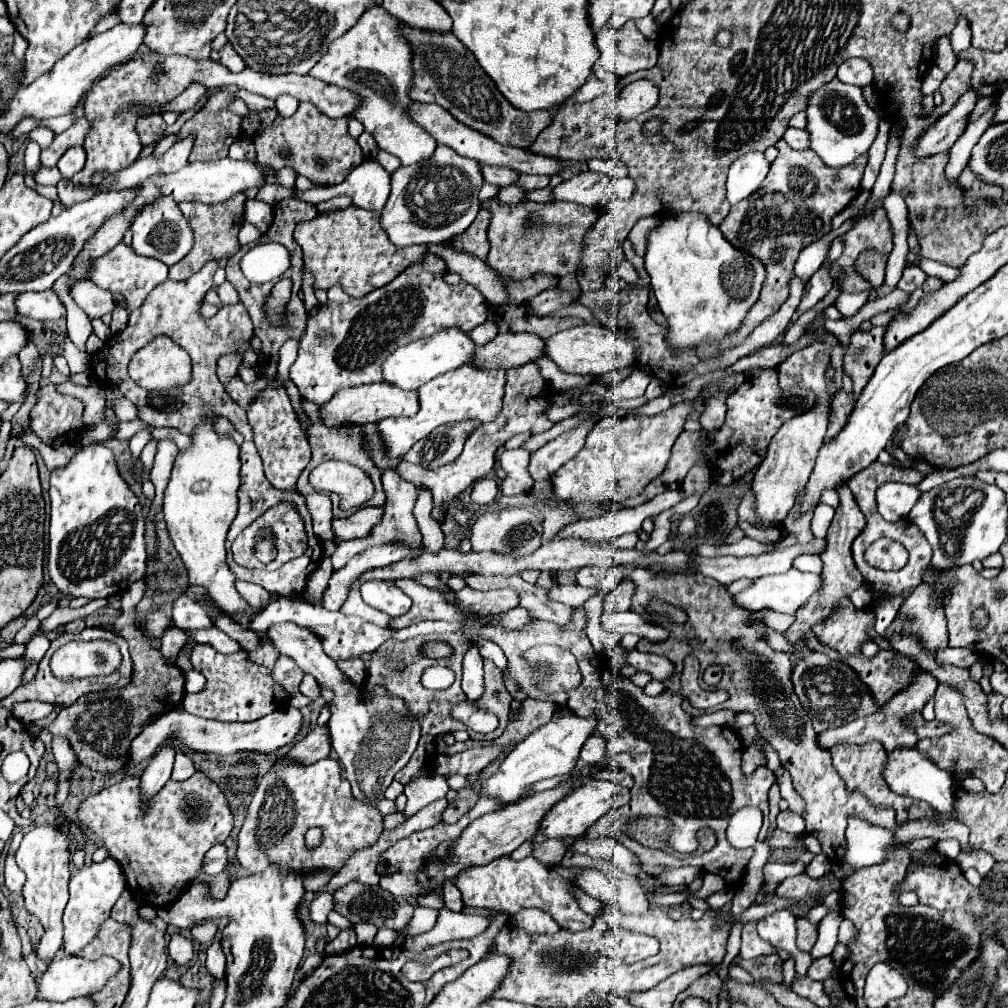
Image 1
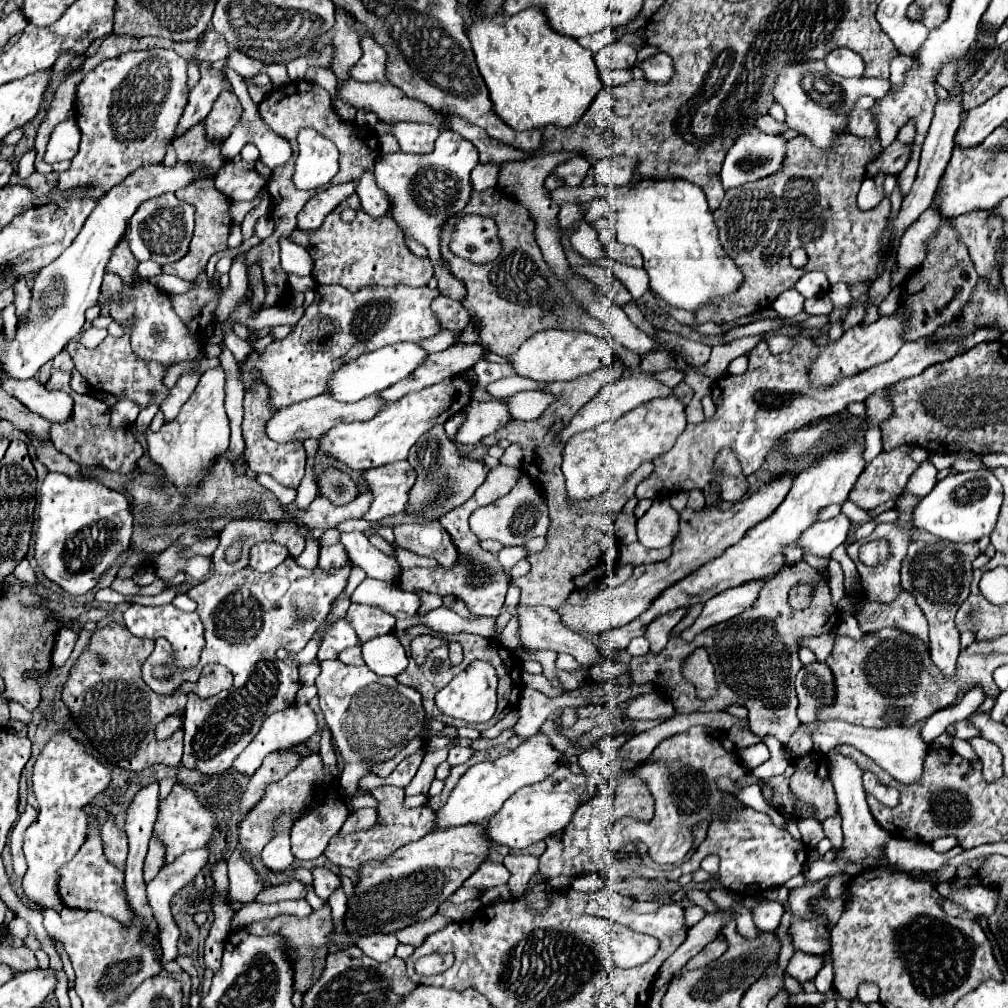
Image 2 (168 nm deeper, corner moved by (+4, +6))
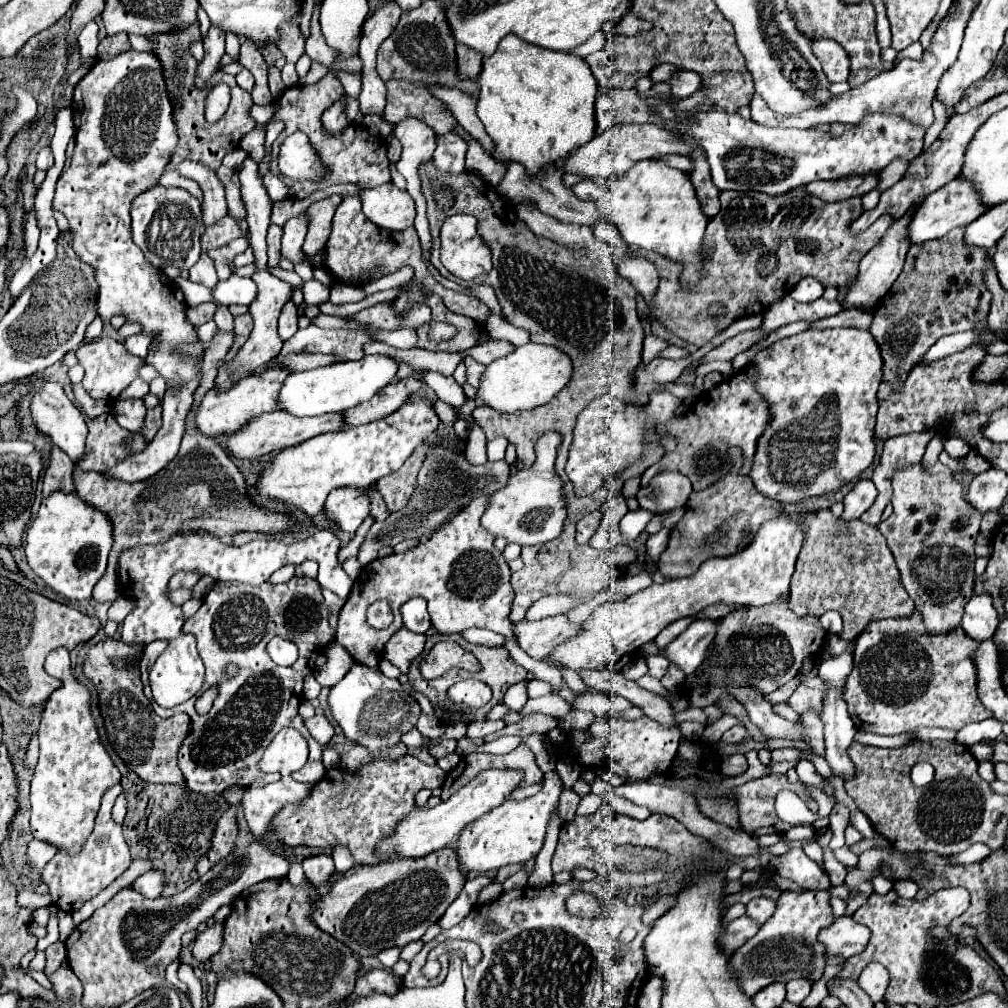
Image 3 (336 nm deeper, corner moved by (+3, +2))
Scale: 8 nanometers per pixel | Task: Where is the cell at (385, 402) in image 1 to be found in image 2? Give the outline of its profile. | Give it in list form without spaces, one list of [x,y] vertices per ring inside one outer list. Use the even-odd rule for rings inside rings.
[[[328,393],[312,397],[308,401],[302,401],[292,407],[280,409],[270,421],[268,421],[268,437],[276,443],[286,443],[286,441],[304,441],[308,437],[320,437],[328,433],[328,429],[340,425],[340,423],[354,423],[354,421],[366,421],[372,419],[380,409],[384,409],[384,401],[380,401],[380,393],[372,397],[364,397],[364,401],[354,401],[354,403],[340,403],[334,401],[334,397],[328,397]]]

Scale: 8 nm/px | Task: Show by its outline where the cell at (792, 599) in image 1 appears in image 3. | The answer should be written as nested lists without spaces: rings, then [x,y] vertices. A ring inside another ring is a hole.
[[[697,619],[691,623],[677,639],[673,639],[661,655],[669,659],[669,663],[677,665],[685,675],[691,675],[699,669],[705,659],[705,651],[715,637],[717,621],[713,619]]]

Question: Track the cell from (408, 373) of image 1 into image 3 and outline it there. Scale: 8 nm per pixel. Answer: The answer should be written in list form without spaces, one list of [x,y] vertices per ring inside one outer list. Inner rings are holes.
[[[367,355],[359,361],[347,361],[329,367],[319,367],[313,371],[291,373],[277,395],[277,409],[295,417],[341,413],[363,401],[369,401],[379,389],[393,381],[397,381],[397,363],[387,355]]]

